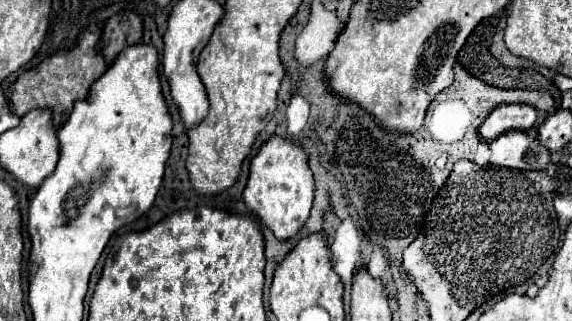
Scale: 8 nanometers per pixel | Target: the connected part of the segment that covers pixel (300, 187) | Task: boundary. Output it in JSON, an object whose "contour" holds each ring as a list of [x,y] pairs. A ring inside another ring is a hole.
{"contour":[[[271,137],[251,161],[251,173],[243,191],[243,201],[253,217],[257,217],[279,241],[287,241],[297,235],[309,219],[313,205],[313,175],[307,165],[307,153],[303,147]]]}

